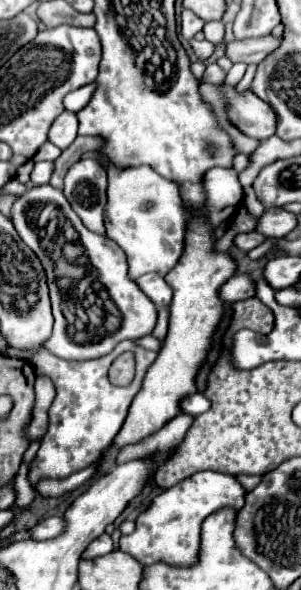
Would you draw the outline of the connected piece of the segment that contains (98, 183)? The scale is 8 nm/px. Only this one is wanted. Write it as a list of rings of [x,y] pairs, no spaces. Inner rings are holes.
[[[81,161],[73,165],[65,175],[63,195],[71,203],[73,211],[81,217],[83,225],[93,231],[105,235],[105,191],[107,191],[107,175],[95,161]]]

